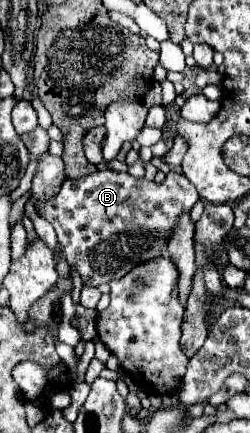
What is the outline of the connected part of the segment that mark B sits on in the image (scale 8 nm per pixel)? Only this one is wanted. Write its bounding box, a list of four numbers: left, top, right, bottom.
[38,168,198,286]

